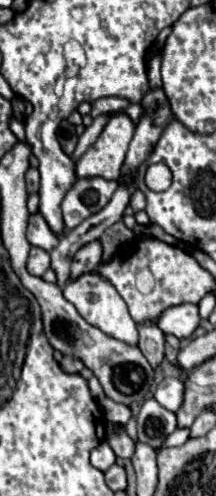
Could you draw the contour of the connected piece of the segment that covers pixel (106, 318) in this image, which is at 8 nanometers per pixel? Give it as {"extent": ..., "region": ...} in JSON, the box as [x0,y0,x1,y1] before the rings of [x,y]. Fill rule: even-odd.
{"extent":[64,273,138,345],"region":[[[86,273],[82,277],[78,277],[76,281],[68,281],[64,287],[64,297],[78,309],[78,313],[94,327],[102,329],[104,333],[128,343],[128,345],[136,345],[138,343],[138,329],[136,329],[136,321],[132,321],[128,307],[124,303],[124,299],[116,293],[116,289],[104,281],[102,277],[94,275],[94,273]]]}

